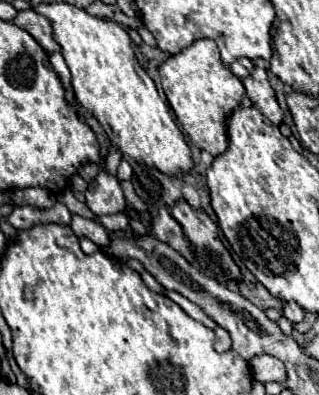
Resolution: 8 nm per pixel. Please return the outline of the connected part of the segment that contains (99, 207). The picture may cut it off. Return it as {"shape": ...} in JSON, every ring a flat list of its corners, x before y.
{"shape":[[104,169,94,181,90,181,86,195,86,205,94,215,114,215,126,209,126,197,116,177,108,175]]}

